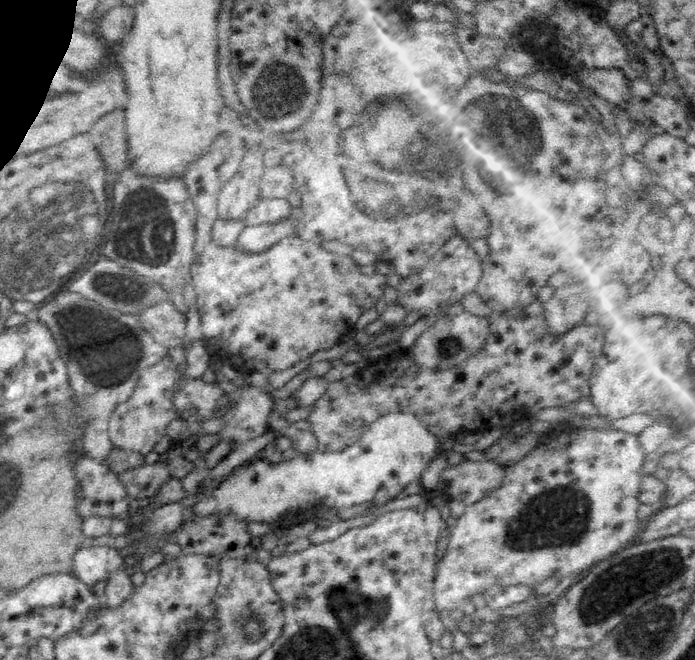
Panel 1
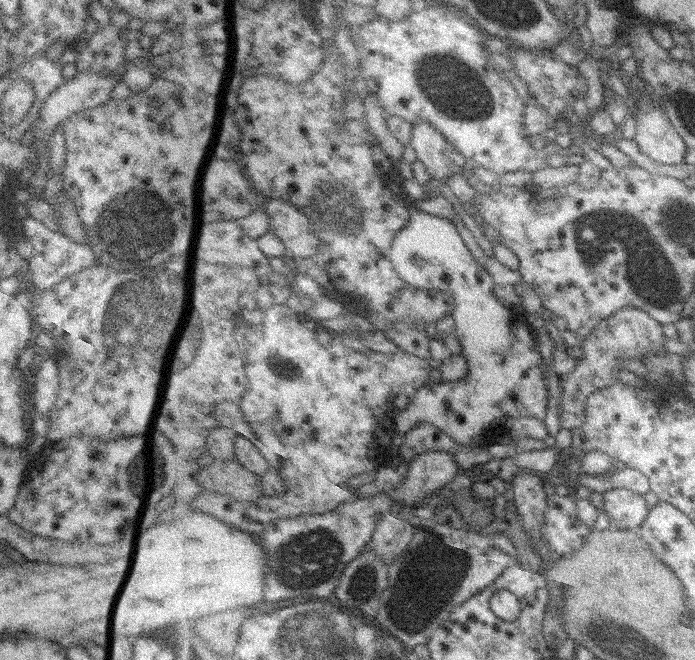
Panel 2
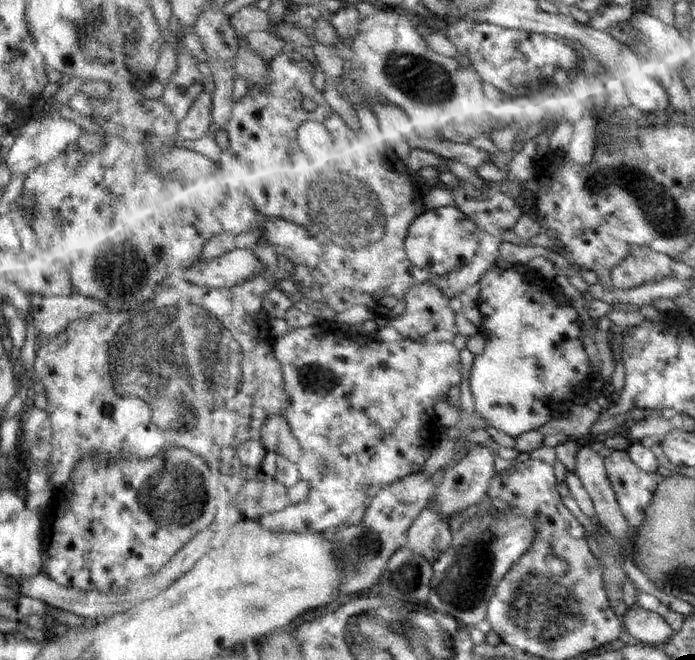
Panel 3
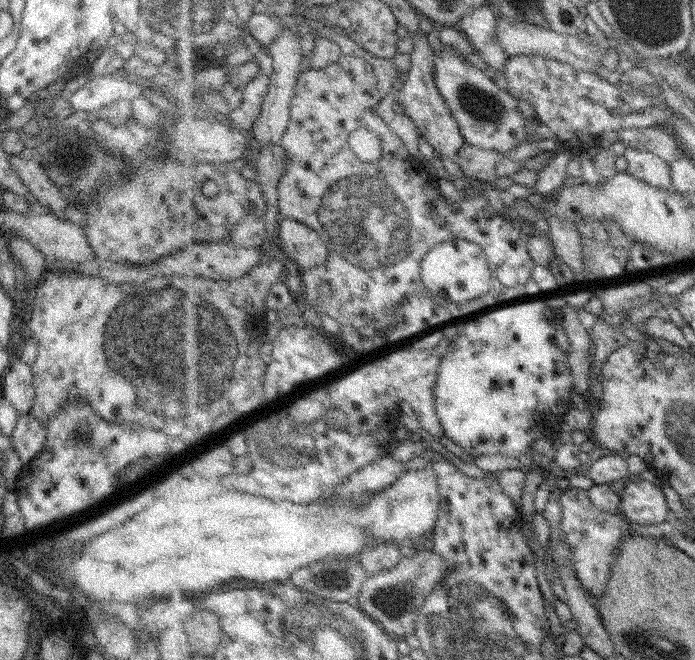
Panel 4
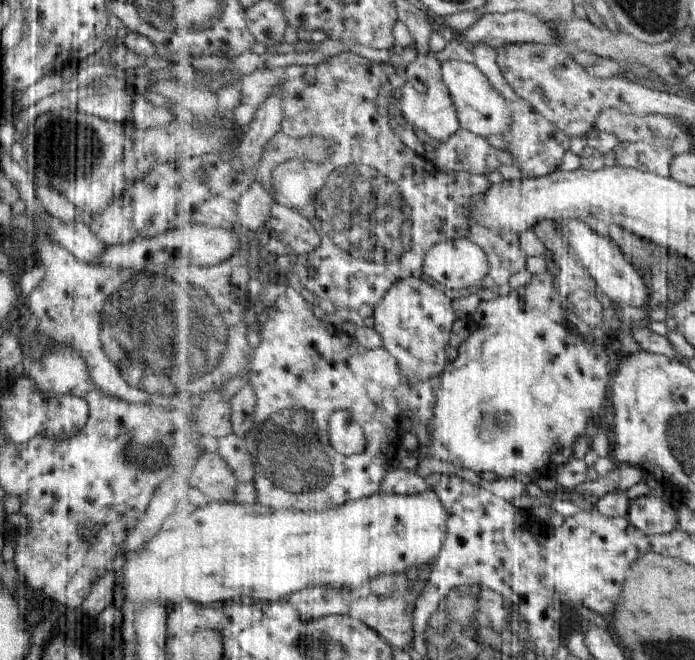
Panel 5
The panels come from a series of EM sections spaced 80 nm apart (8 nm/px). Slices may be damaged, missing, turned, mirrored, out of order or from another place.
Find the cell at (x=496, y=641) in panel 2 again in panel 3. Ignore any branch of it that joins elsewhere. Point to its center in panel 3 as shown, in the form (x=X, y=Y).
(x=559, y=617)

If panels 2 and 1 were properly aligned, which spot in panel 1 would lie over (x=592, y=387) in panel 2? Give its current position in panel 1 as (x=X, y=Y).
(x=221, y=571)

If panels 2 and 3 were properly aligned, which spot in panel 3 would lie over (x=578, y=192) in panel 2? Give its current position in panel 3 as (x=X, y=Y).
(x=574, y=151)

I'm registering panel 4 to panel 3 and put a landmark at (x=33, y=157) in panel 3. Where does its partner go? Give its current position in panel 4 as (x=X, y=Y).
(x=83, y=107)

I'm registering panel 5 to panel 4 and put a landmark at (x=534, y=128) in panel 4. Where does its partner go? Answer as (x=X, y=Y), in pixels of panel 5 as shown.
(x=530, y=119)

